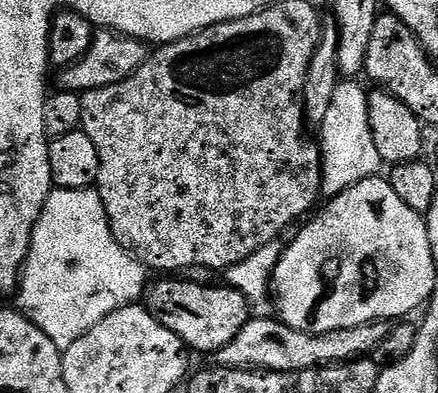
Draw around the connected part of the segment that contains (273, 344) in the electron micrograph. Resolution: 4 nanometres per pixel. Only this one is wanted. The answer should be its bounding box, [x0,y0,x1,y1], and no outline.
[214,317,389,373]

